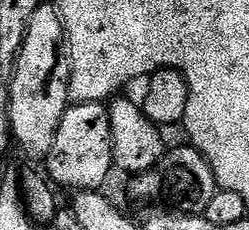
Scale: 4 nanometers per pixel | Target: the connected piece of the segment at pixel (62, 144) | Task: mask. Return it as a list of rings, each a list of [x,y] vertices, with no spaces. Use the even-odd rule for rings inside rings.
[[[79,100],[68,105],[65,116],[57,128],[53,148],[45,159],[48,174],[46,177],[56,187],[68,186],[71,192],[99,190],[102,187],[107,173],[113,170],[111,129],[107,112],[108,107],[99,100]]]

